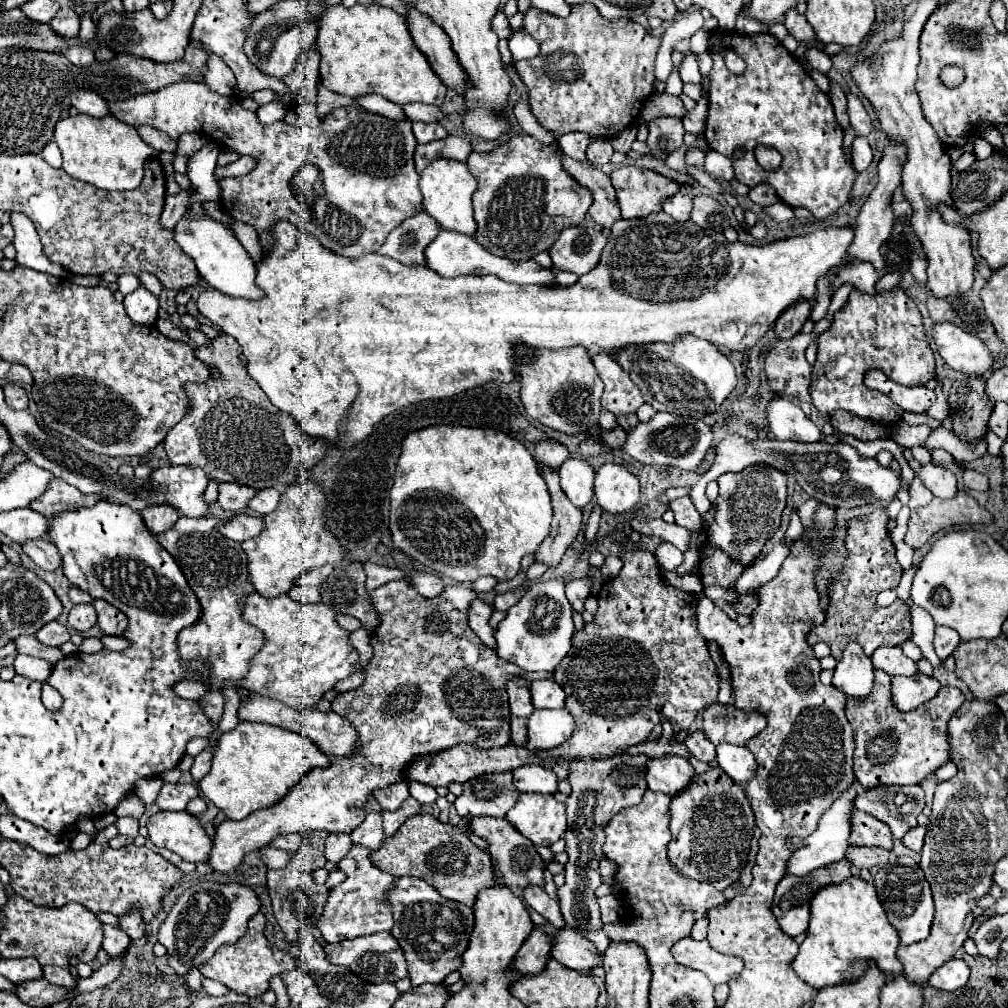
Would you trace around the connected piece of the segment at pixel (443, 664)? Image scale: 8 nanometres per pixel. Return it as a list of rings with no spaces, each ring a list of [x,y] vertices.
[[[393,580],[393,582],[387,582],[375,590],[369,592],[371,594],[371,602],[379,614],[379,620],[381,624],[377,626],[377,630],[371,634],[371,646],[373,646],[373,658],[371,662],[367,664],[365,668],[365,682],[351,690],[351,692],[343,692],[339,694],[335,700],[333,700],[333,712],[341,714],[343,718],[349,720],[349,724],[357,730],[357,744],[353,748],[353,752],[347,756],[347,758],[331,758],[331,764],[327,768],[315,768],[311,770],[281,802],[277,802],[275,806],[271,808],[265,808],[265,810],[257,810],[253,812],[251,816],[247,816],[245,820],[241,822],[233,822],[233,820],[225,820],[217,826],[215,830],[215,836],[213,836],[213,842],[215,842],[215,848],[209,856],[209,866],[219,872],[219,874],[231,874],[235,872],[241,862],[243,862],[243,856],[247,852],[253,852],[253,850],[259,850],[261,846],[269,844],[273,838],[281,836],[281,834],[289,834],[289,832],[303,832],[303,830],[327,830],[327,832],[347,832],[351,834],[363,820],[365,820],[365,812],[361,810],[367,796],[375,790],[375,788],[387,788],[389,784],[395,784],[395,782],[403,782],[403,770],[417,758],[421,756],[429,756],[429,754],[437,754],[437,752],[443,752],[447,748],[453,748],[457,744],[477,744],[477,746],[483,746],[483,748],[493,748],[493,746],[505,746],[511,738],[511,726],[509,726],[509,702],[507,702],[507,690],[505,690],[505,684],[507,680],[515,678],[515,676],[527,676],[529,682],[533,680],[539,680],[539,678],[551,678],[551,674],[545,674],[545,672],[529,672],[525,674],[521,668],[517,668],[515,664],[509,664],[505,660],[501,660],[491,648],[487,648],[479,638],[477,634],[469,628],[469,620],[467,620],[467,610],[469,610],[469,604],[477,598],[477,592],[467,588],[467,586],[449,586],[445,594],[439,594],[435,598],[423,598],[421,594],[417,594],[407,580]]]

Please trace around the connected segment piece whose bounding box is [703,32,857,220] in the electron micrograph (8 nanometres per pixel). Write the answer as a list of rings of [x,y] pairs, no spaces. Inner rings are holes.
[[[721,32],[711,40],[711,46],[725,46],[735,50],[747,64],[743,74],[733,74],[727,70],[723,58],[719,54],[713,54],[713,68],[711,68],[711,92],[709,92],[709,114],[705,120],[705,140],[711,150],[727,156],[733,160],[735,178],[749,188],[755,188],[761,182],[767,182],[775,188],[779,198],[797,208],[807,208],[817,220],[837,212],[851,194],[853,182],[857,178],[857,170],[853,168],[849,156],[843,150],[843,128],[837,124],[831,100],[825,92],[821,92],[813,78],[803,70],[799,60],[785,48],[781,42],[771,34],[753,34],[753,36],[741,36],[735,32]],[[757,144],[765,144],[771,148],[777,148],[783,156],[781,166],[775,172],[763,170],[755,156],[753,148]],[[737,146],[745,148],[743,158],[733,158],[733,152]]]

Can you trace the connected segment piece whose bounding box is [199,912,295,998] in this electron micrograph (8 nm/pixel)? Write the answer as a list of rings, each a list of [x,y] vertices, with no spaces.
[[[257,912],[251,920],[249,920],[249,928],[247,928],[249,938],[241,938],[239,942],[231,944],[231,946],[223,946],[215,952],[215,956],[211,960],[207,960],[199,972],[205,978],[217,980],[221,984],[225,984],[229,990],[239,992],[239,994],[247,994],[247,996],[261,996],[263,992],[269,990],[269,980],[277,974],[283,974],[287,970],[295,968],[295,960],[291,960],[289,954],[285,954],[283,950],[271,946],[271,942],[265,938],[265,916],[261,912]]]

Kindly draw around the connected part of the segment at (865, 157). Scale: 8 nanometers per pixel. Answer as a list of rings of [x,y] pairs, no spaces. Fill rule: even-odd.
[[[855,136],[853,144],[851,144],[851,160],[853,160],[853,164],[855,164],[855,168],[857,168],[859,172],[867,170],[867,166],[869,166],[871,160],[873,160],[873,152],[871,152],[871,146],[869,146],[867,138]]]

